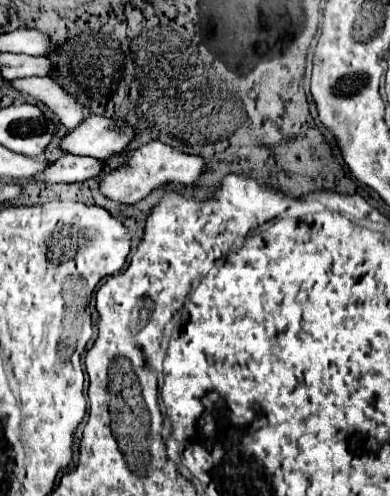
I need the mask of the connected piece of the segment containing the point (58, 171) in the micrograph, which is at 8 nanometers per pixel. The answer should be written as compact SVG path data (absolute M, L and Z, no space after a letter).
M61 156L55 164L51 164L39 178L37 182L85 182L89 178L95 178L103 172L103 162L89 158L89 156Z

